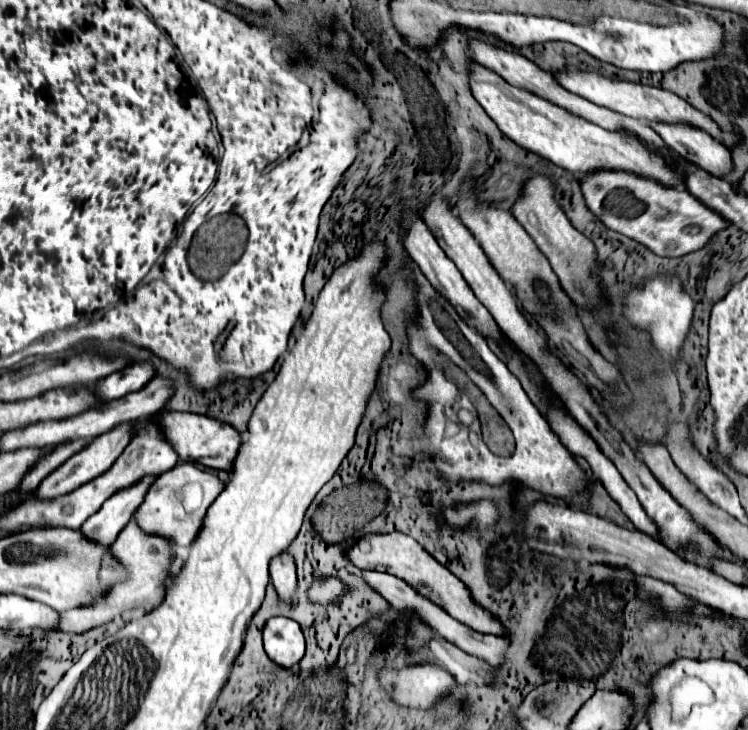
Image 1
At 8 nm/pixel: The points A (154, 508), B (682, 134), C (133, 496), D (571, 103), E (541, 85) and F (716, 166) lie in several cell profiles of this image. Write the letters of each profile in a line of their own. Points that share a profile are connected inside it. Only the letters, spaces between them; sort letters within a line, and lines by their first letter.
A
B F
C
D E

